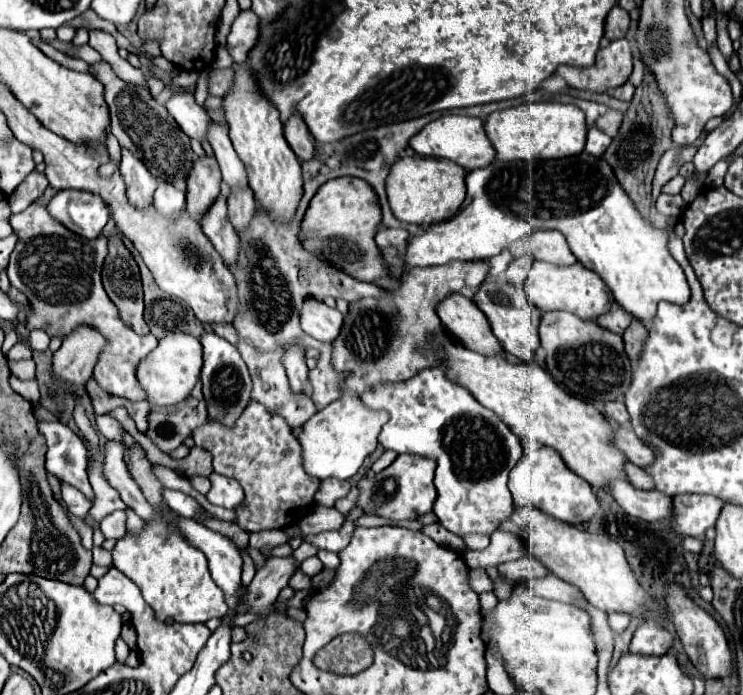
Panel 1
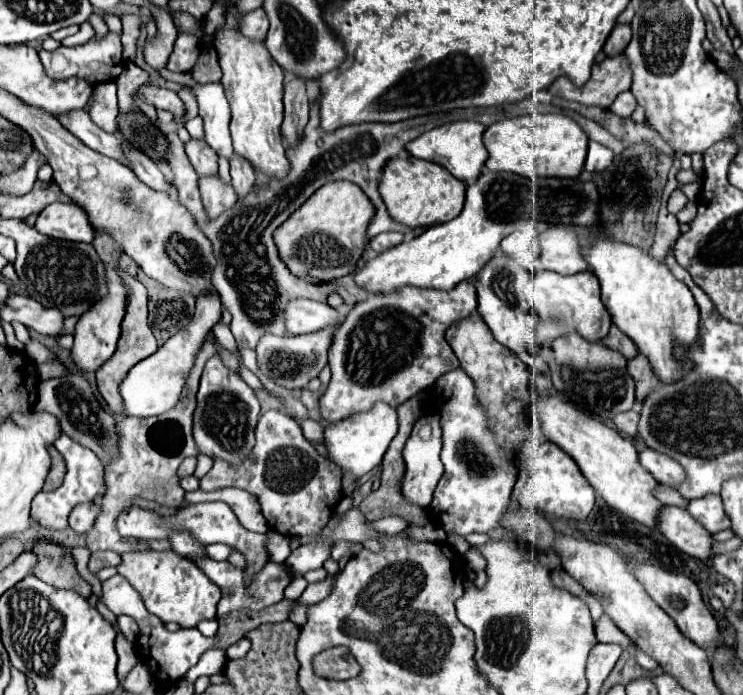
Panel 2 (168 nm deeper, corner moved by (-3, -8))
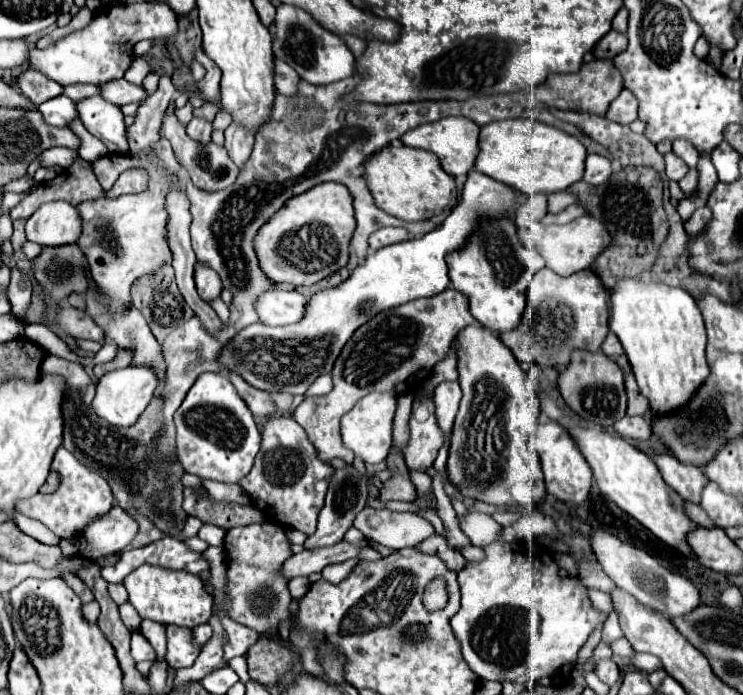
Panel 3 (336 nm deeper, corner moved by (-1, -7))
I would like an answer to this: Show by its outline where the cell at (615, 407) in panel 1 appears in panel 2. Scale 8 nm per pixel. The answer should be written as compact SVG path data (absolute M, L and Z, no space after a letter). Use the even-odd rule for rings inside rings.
M628 410L628 412L622 412L614 418L614 424L616 428L622 432L622 434L628 434L628 436L636 436L636 424L640 420L640 414L638 410Z

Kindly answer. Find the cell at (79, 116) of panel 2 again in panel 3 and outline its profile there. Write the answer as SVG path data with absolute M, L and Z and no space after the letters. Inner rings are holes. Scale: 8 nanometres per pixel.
M60 95L58 99L50 99L38 105L38 111L44 115L44 121L54 127L70 127L70 123L78 117L76 103L66 95Z

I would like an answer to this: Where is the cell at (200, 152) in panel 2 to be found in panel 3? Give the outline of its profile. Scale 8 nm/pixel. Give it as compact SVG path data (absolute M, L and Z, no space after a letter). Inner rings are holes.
M194 117L188 127L186 127L186 133L198 141L198 143L210 143L210 133L212 133L212 123L204 121L204 119L198 119Z

